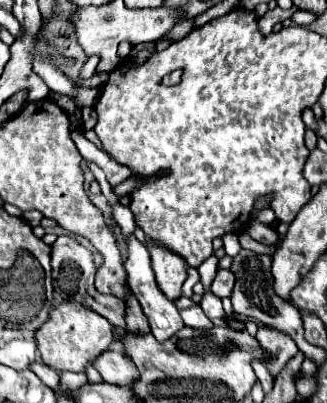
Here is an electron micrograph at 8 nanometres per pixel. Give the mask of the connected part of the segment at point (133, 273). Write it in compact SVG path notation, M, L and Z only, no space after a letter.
M135 237L129 239L129 257L125 261L125 269L127 269L127 283L129 283L129 289L133 291L133 295L137 297L137 301L141 303L143 307L143 313L145 317L149 319L149 325L151 325L151 333L155 335L157 341L167 341L171 339L171 335L175 335L177 331L181 331L185 325L183 325L183 319L179 315L179 309L159 291L157 283L155 283L155 275L151 271L151 257L149 257L149 251L143 243L139 243Z

